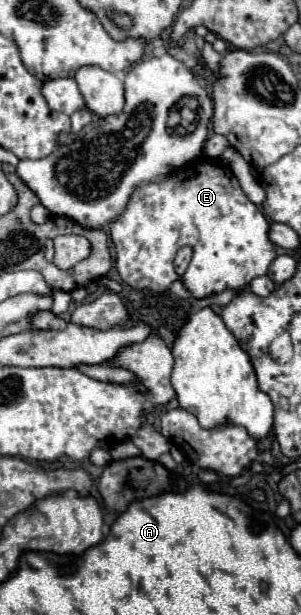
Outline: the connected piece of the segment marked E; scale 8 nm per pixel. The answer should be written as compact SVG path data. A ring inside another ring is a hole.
M192 161L192 163L188 163L180 173L174 173L174 175L166 177L166 181L154 181L154 183L148 183L148 185L136 189L136 191L132 193L132 197L130 197L126 209L122 211L122 215L110 223L110 237L112 237L114 247L116 247L116 269L118 269L118 273L120 273L120 277L122 277L124 283L128 283L130 287L134 287L134 289L138 289L138 291L142 291L142 293L160 297L160 295L164 295L164 293L168 291L168 287L170 287L174 281L182 281L182 285L190 291L192 297L202 299L202 297L210 297L210 295L222 293L224 289L236 289L236 291L246 289L254 277L266 275L270 263L276 259L276 245L270 243L270 239L268 239L268 225L270 225L270 223L266 221L266 217L262 215L262 211L244 195L244 191L242 191L242 187L240 187L238 179L234 177L234 173L232 173L228 167L224 167L224 165L220 165L220 163L212 163L212 161ZM184 245L192 247L192 261L190 261L186 273L184 273L184 275L178 275L178 273L174 271L174 263L172 263L172 261L174 261L178 249L184 247Z

